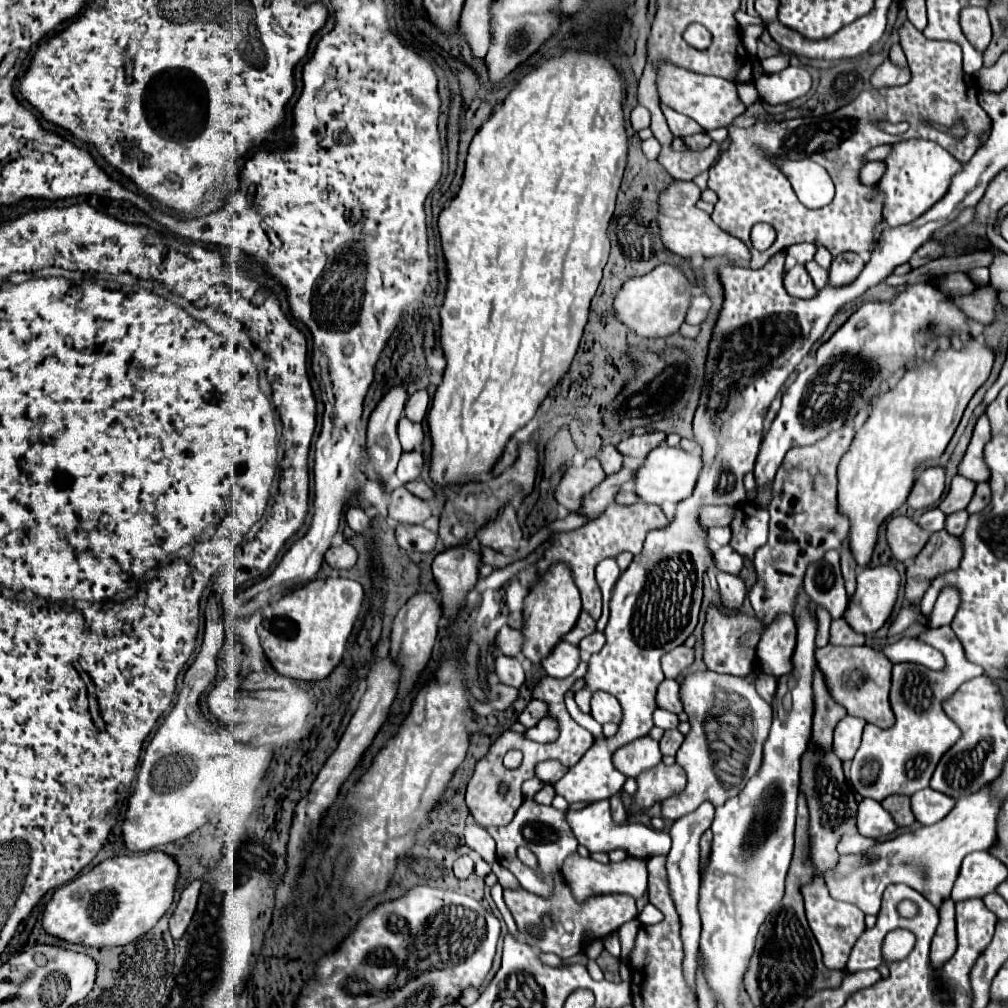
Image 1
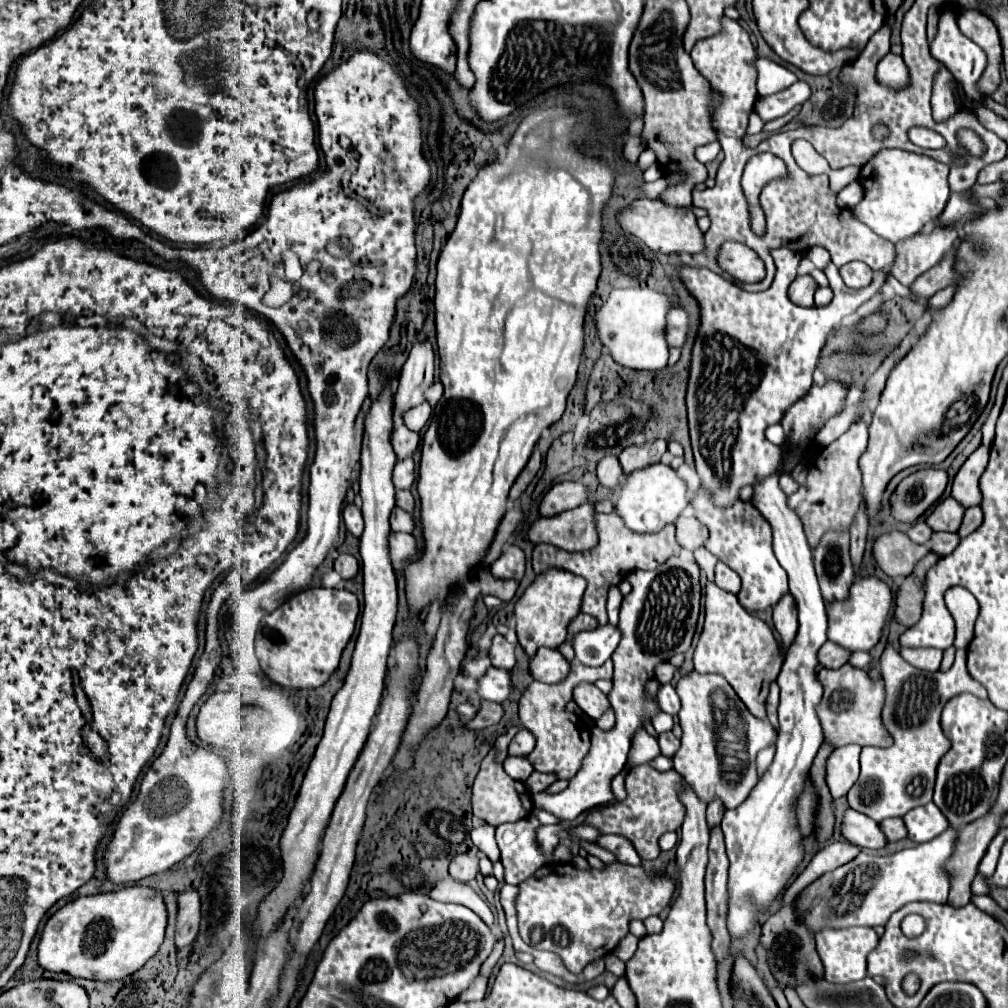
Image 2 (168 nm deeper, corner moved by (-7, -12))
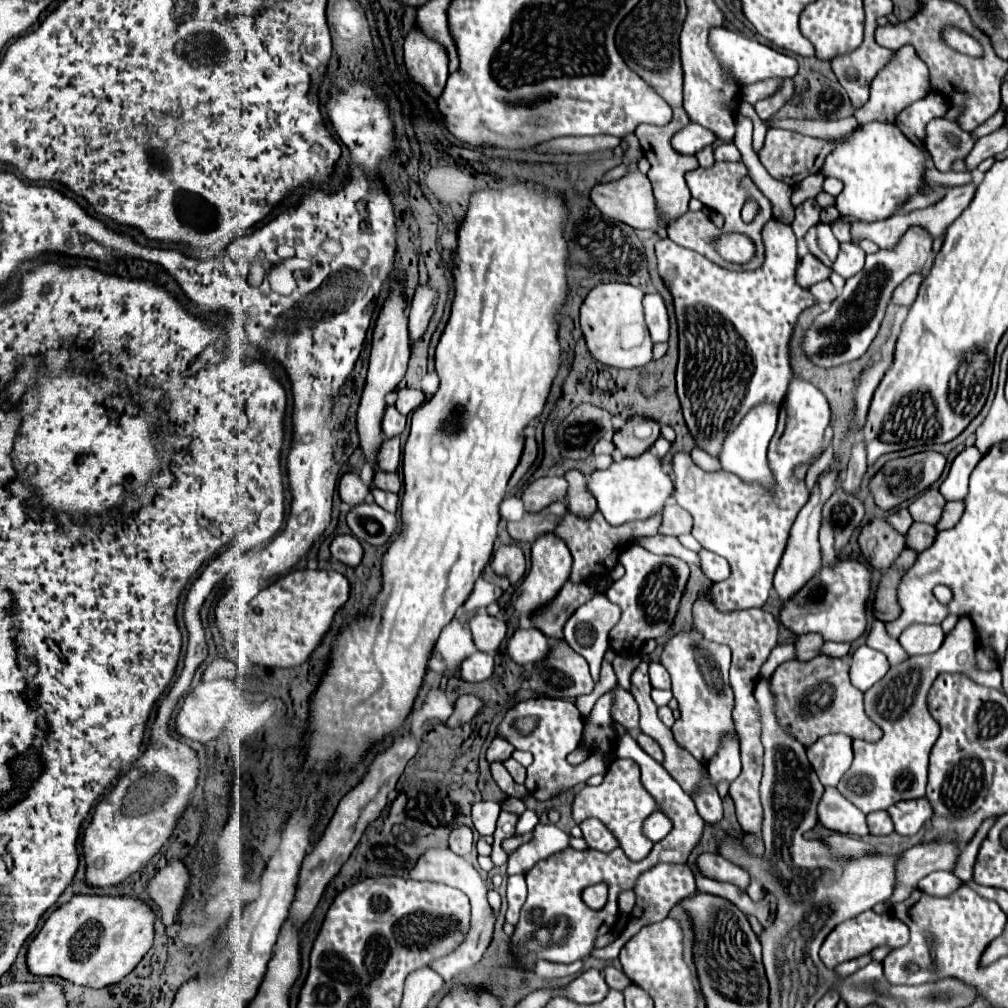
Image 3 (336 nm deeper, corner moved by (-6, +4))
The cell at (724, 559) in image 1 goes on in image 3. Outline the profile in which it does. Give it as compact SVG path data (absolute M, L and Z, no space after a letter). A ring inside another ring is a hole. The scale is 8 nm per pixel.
M699 550L699 568L703 572L703 576L711 582L721 582L729 576L729 564L727 560L723 560L721 556L715 556L707 550Z

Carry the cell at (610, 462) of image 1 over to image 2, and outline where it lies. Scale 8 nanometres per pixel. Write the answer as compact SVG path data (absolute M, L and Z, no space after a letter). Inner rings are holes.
M606 456L604 460L598 462L598 480L602 486L606 488L618 488L620 486L620 478L622 478L622 468L616 456Z

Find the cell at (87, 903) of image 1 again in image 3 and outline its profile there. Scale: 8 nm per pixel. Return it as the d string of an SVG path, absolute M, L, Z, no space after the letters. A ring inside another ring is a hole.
M73 896L57 908L27 948L27 970L35 976L57 976L77 986L105 988L121 982L147 954L153 944L155 914L137 898L129 896Z

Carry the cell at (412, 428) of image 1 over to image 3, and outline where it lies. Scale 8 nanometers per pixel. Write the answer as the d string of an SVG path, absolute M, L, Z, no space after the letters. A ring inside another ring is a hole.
M387 406L383 422L381 422L381 430L387 438L393 438L393 436L399 436L403 432L405 422L407 422L407 418L403 414L399 414L395 406Z

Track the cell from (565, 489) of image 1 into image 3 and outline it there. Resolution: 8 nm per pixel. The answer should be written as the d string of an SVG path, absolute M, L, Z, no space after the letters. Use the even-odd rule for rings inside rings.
M545 476L529 484L521 496L527 512L539 512L555 500L563 500L567 494L567 482L563 478Z

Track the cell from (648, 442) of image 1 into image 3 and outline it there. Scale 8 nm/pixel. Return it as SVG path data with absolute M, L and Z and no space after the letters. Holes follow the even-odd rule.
M631 416L613 436L615 448L623 456L641 456L659 438L659 424L645 416Z

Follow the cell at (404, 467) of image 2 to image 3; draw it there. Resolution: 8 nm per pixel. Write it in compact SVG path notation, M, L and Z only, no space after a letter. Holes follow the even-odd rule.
M399 436L387 438L381 448L379 448L379 456L377 456L377 466L383 472L395 472L401 464L401 444L399 444Z

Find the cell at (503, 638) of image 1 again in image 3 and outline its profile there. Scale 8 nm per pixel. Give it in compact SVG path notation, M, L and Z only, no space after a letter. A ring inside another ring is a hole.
M481 612L469 620L473 642L477 650L493 654L507 636L507 624L501 618Z

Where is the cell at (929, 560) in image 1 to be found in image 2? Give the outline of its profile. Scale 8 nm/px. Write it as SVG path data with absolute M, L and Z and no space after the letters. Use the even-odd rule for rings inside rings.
M928 552L914 568L914 572L902 582L896 598L896 612L894 616L904 626L914 626L922 616L922 602L924 602L924 580L926 572L940 560L936 552Z

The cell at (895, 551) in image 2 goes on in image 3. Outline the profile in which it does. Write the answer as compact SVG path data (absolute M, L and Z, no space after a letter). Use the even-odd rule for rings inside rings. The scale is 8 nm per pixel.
M875 518L861 528L859 548L871 568L887 570L905 548L905 536L895 532L883 518Z

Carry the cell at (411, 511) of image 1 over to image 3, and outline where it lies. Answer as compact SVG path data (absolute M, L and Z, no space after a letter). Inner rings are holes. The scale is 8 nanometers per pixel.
M371 488L371 496L375 500L375 504L379 504L383 510L387 512L397 512L397 506L399 506L399 496L393 494L393 492L385 492L385 490L379 490L379 488Z

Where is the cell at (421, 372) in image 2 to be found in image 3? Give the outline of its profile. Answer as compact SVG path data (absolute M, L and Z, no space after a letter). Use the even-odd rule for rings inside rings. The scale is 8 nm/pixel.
M429 284L419 286L415 290L413 302L411 302L411 314L409 314L409 334L411 340L419 340L435 312L437 306L437 290Z

